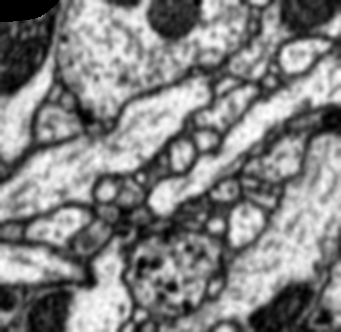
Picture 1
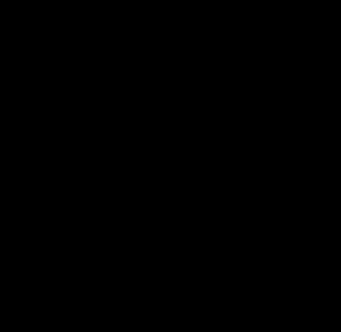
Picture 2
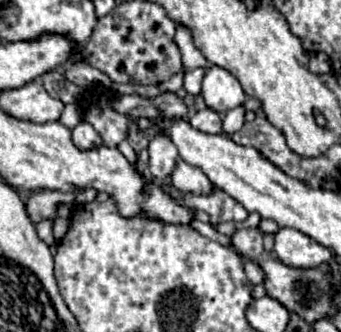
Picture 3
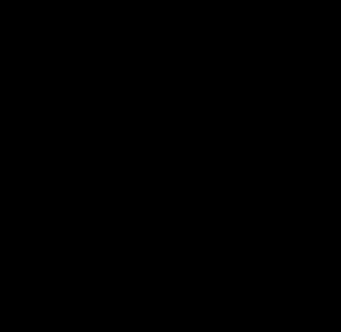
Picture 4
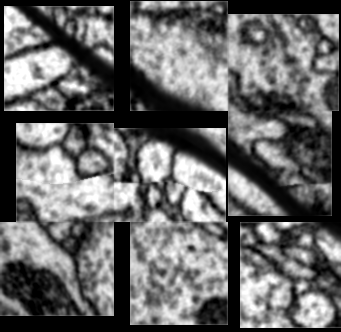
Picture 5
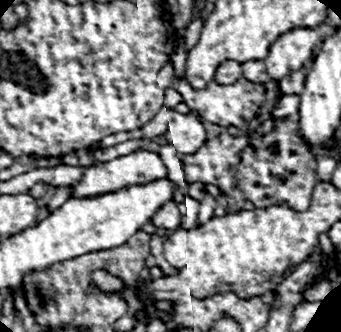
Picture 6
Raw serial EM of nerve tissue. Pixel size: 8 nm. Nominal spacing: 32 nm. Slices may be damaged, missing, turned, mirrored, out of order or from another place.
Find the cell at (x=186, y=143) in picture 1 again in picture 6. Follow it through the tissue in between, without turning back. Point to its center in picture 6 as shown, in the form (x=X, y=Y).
(x=184, y=134)

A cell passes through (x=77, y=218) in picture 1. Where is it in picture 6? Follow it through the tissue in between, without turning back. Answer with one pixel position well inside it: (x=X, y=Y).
(x=289, y=52)

